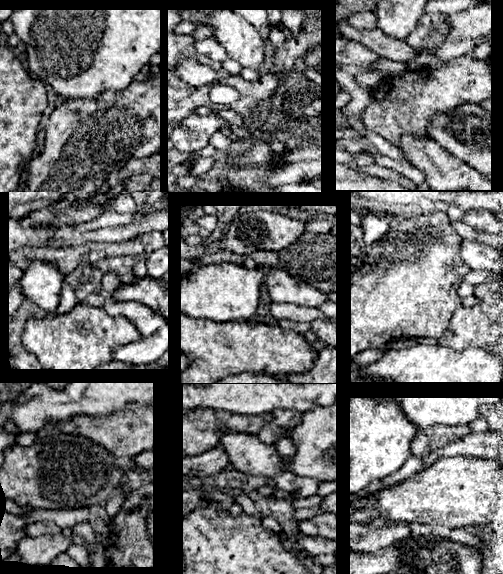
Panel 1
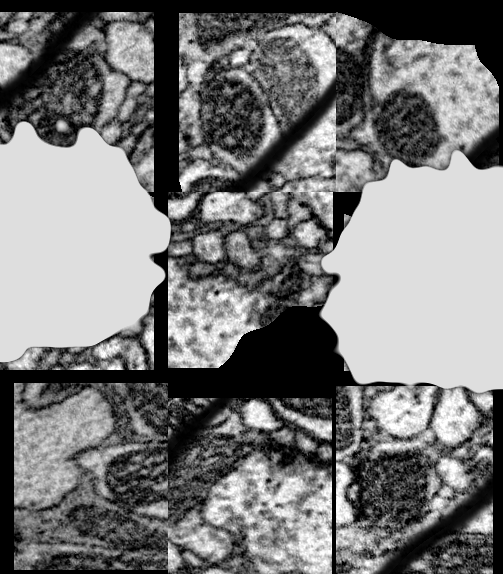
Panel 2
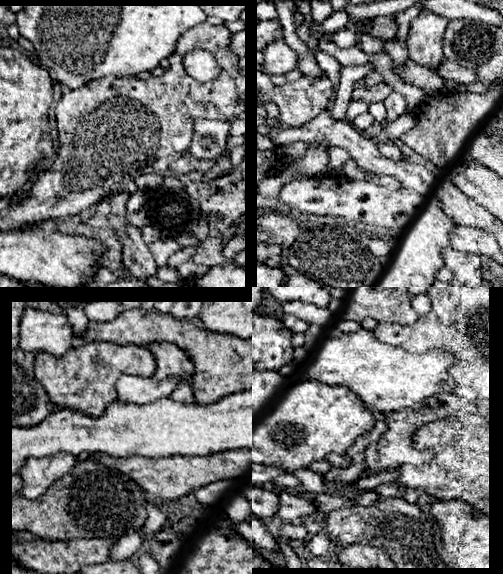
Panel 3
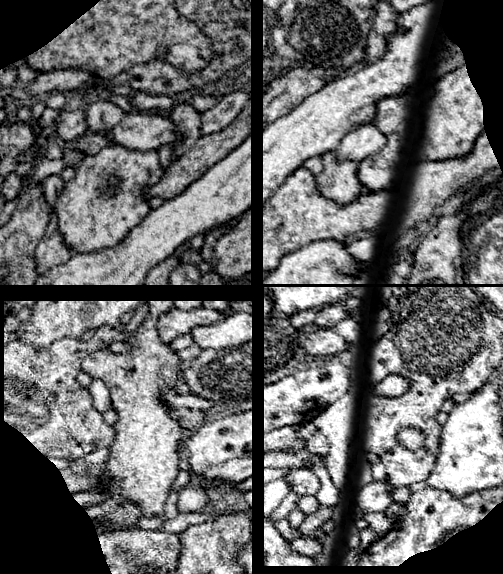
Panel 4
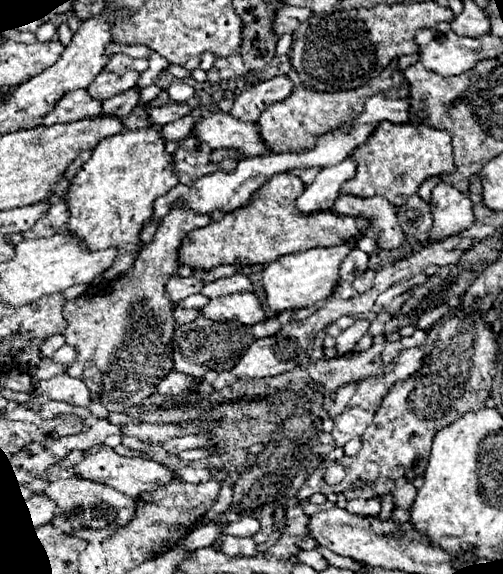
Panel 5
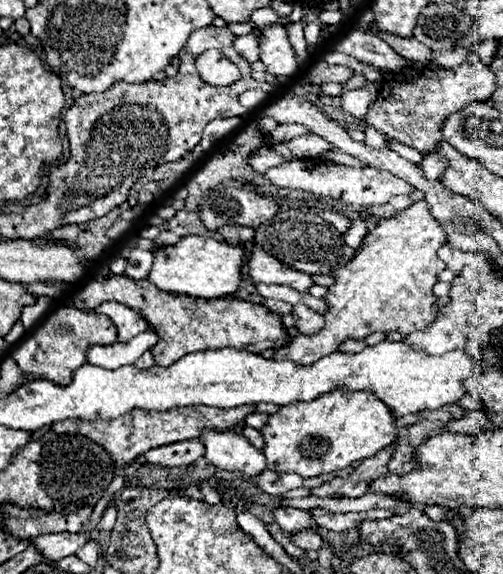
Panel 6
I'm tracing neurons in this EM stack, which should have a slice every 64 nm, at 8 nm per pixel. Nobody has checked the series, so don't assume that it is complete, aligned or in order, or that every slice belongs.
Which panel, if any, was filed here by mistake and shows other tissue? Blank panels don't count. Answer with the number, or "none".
2

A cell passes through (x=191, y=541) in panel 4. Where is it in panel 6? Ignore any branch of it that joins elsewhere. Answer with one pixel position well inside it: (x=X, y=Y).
(x=413, y=106)

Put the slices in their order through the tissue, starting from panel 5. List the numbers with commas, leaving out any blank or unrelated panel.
5, 1, 6, 3, 4

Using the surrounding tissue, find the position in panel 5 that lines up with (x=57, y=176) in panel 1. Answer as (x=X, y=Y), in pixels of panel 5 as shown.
(x=468, y=336)

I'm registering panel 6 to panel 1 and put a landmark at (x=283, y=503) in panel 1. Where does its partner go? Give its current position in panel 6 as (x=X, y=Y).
(x=259, y=495)

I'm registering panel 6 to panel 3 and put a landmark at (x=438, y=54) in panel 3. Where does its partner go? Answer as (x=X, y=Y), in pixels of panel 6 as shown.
(x=410, y=37)

